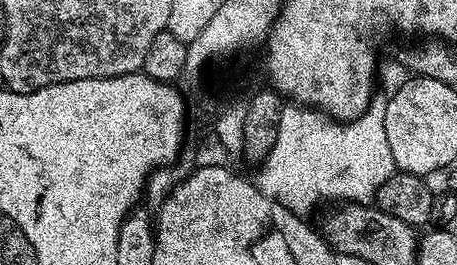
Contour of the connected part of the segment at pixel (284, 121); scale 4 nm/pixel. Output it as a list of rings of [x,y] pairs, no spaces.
[[[375,98],[369,103],[369,109],[362,114],[357,120],[342,122],[333,119],[332,116],[324,115],[312,106],[302,106],[296,102],[289,102],[281,109],[281,117],[279,118],[279,138],[275,138],[275,146],[271,146],[269,153],[260,161],[257,176],[255,175],[255,183],[264,196],[271,198],[275,202],[282,204],[287,210],[298,214],[309,214],[313,207],[320,200],[333,200],[329,202],[369,202],[374,199],[379,190],[379,186],[383,186],[383,182],[387,182],[387,178],[391,178],[395,171],[395,165],[391,158],[391,146],[387,146],[387,129],[383,126],[383,118],[385,117],[385,100]]]

